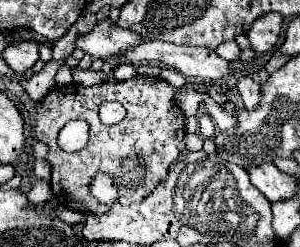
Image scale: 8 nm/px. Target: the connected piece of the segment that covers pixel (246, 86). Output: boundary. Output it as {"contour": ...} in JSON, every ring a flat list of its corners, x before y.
{"contour":[[241,77,237,81,237,89,239,89,247,109,259,107,259,103,261,103,261,85,257,85,251,77]]}

